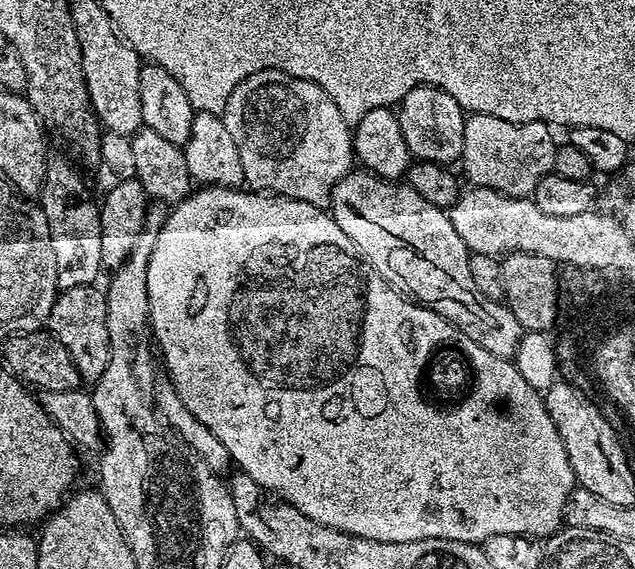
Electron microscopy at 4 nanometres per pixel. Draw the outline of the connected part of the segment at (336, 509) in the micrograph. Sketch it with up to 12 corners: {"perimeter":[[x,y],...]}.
{"perimeter":[[230,187],[148,262],[171,386],[382,543],[548,537],[541,392],[324,207]]}

